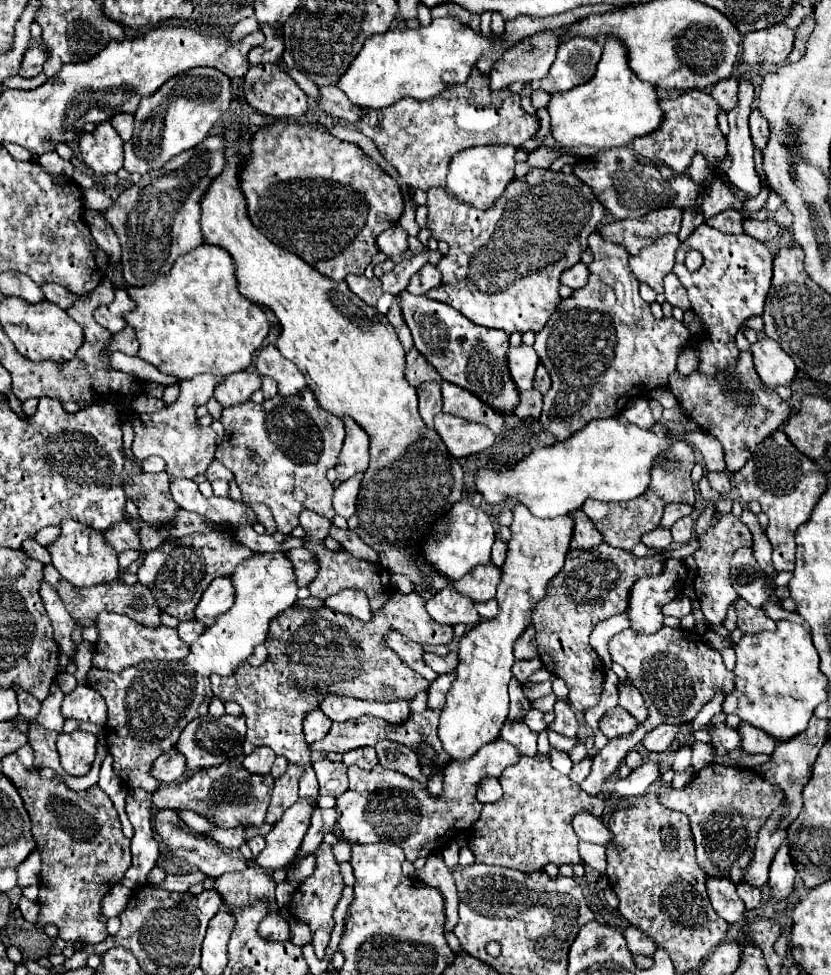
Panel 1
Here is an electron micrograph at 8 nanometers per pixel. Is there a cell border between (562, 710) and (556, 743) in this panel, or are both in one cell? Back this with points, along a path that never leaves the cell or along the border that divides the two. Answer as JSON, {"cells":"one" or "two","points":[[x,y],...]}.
{"cells":"two","points":[[549,731],[556,732],[558,733],[558,735],[564,737],[575,737],[577,739]]}

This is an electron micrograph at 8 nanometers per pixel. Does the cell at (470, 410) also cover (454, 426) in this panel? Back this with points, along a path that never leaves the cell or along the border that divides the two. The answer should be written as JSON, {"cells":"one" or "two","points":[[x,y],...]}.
{"cells":"two","points":[[442,412],[462,417],[462,419],[469,422],[485,425],[497,436]]}

